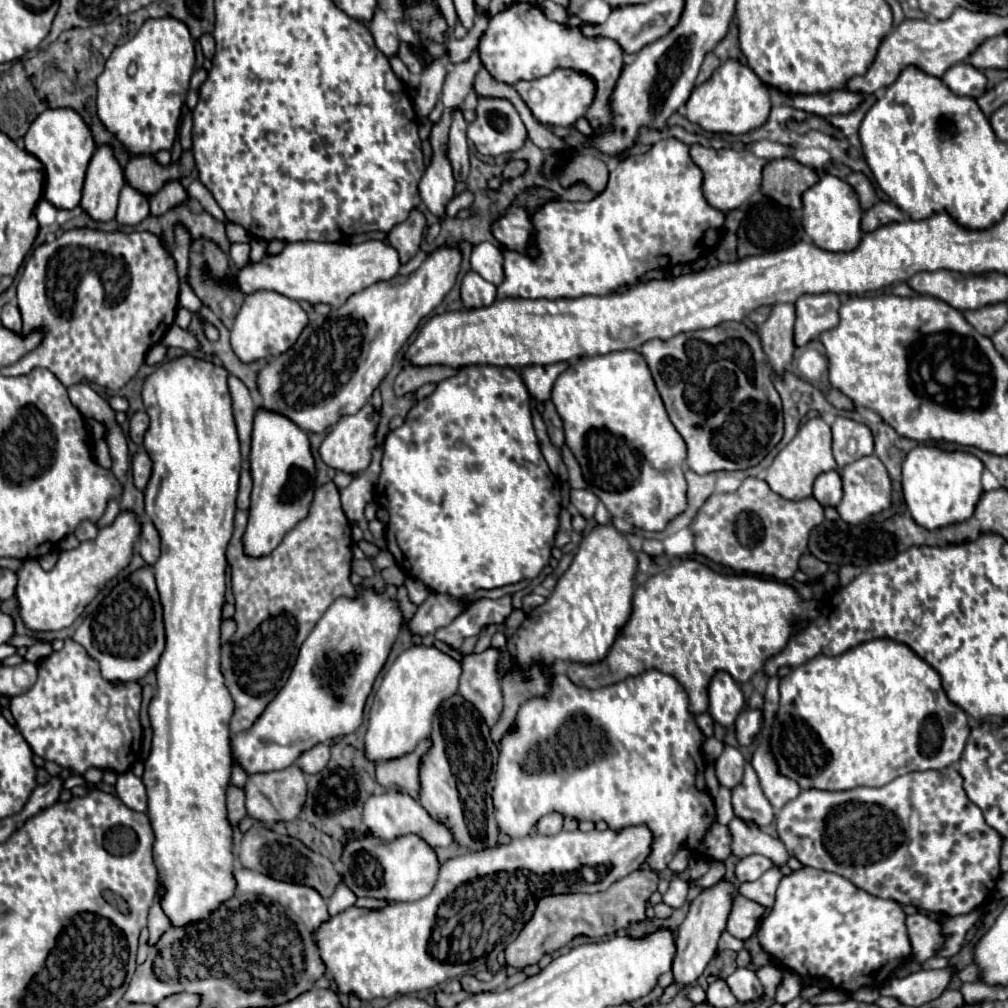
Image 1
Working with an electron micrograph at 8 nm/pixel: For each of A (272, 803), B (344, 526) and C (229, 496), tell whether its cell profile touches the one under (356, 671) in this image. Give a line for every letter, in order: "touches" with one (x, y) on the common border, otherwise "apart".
A: touches (272, 770)
B: touches (294, 661)
C: touches (232, 749)

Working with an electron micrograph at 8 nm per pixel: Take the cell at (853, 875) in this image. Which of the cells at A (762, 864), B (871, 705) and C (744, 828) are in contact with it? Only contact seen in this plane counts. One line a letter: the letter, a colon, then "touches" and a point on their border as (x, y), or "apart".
A: apart
B: touches (883, 784)
C: touches (783, 844)

